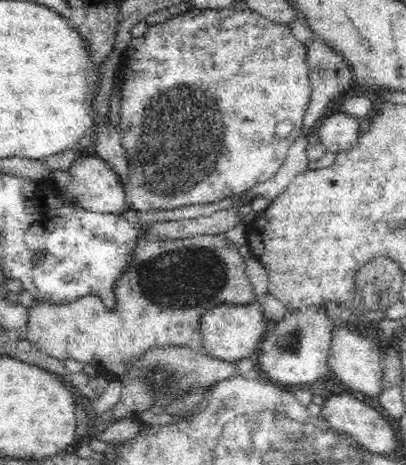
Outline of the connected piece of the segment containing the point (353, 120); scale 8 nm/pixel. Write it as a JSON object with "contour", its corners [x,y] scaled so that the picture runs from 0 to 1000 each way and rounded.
{"contour":[[[833,241],[805,249],[776,277],[783,305],[803,325],[830,329],[865,320],[882,305],[889,271],[882,252]]]}

